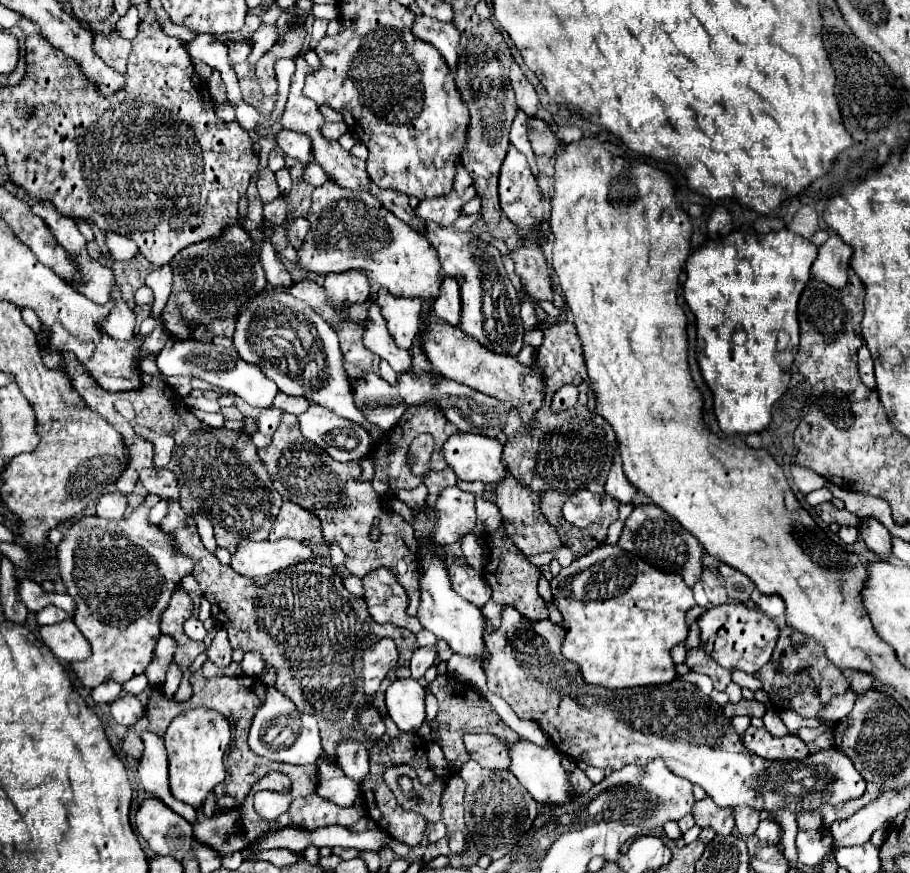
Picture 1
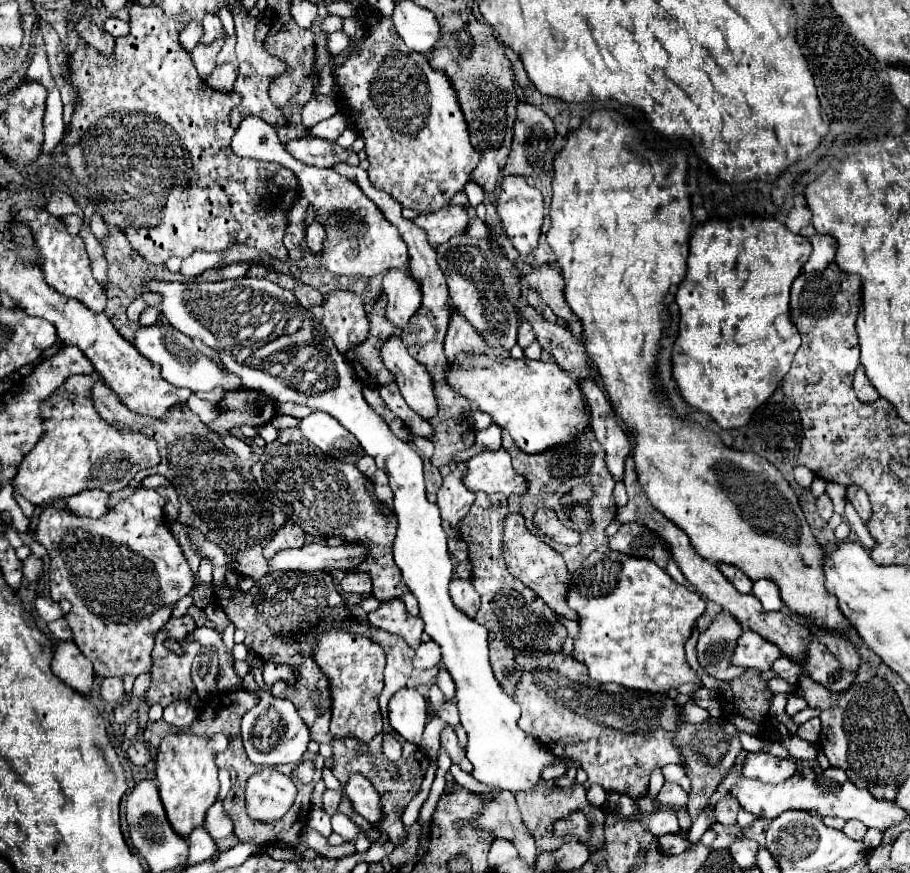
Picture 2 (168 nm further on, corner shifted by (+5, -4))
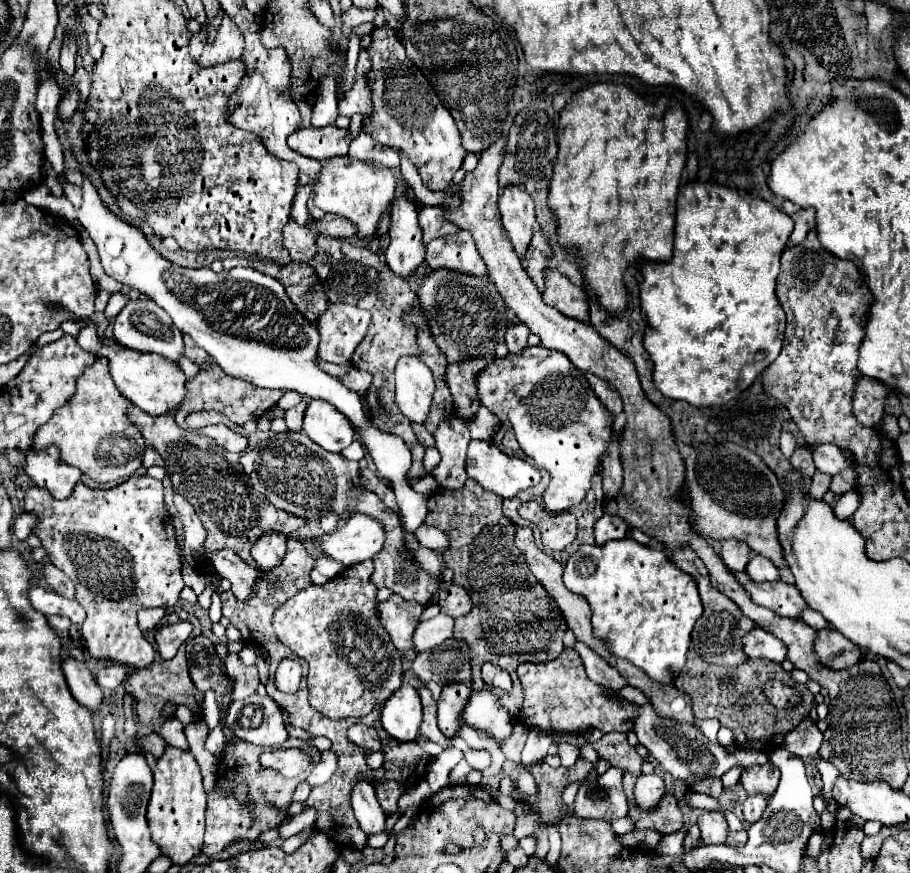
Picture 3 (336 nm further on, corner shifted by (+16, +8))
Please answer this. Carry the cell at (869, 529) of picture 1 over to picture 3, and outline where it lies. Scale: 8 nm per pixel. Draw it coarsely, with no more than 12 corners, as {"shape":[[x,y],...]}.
{"shape":[[836,445],[812,451],[816,469],[836,475],[850,465]]}

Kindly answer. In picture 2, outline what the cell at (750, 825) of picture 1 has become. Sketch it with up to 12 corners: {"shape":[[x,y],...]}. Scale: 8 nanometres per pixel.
{"shape":[[729,795],[719,799],[715,815],[721,825],[735,825],[739,803]]}

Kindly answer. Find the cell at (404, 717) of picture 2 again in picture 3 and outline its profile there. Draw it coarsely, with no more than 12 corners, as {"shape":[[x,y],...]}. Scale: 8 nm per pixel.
{"shape":[[402,685],[382,709],[384,731],[414,741],[422,705],[412,685]]}

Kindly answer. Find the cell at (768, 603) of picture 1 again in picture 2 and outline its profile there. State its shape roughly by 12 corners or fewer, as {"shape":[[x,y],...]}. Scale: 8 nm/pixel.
{"shape":[[767,579],[755,581],[751,593],[765,611],[783,607],[779,589]]}

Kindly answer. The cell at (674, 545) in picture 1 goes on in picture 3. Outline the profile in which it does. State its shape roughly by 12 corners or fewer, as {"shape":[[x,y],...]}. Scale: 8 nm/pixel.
{"shape":[[604,513],[594,525],[596,545],[630,537],[618,515]]}

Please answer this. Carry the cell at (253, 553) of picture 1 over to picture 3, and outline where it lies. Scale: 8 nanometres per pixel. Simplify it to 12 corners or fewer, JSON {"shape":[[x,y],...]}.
{"shape":[[356,513],[320,537],[322,553],[350,567],[378,555],[384,527]]}

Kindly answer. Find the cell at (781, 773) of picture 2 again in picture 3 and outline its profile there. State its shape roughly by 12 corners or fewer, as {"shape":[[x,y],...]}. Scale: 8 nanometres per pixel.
{"shape":[[752,765],[740,777],[748,795],[774,795],[780,771]]}

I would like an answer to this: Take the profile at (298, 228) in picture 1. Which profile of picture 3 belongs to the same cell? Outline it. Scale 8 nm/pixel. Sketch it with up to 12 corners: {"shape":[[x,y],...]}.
{"shape":[[326,213],[314,221],[320,235],[346,239],[356,235],[354,223]]}

